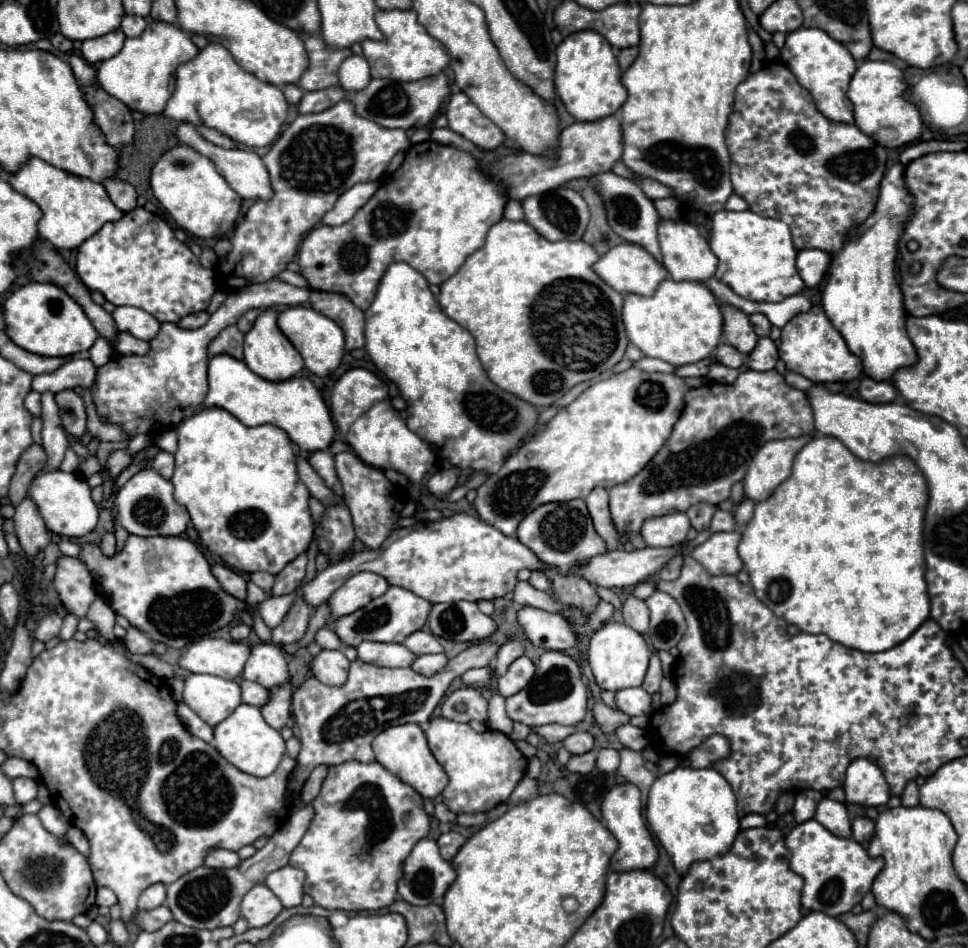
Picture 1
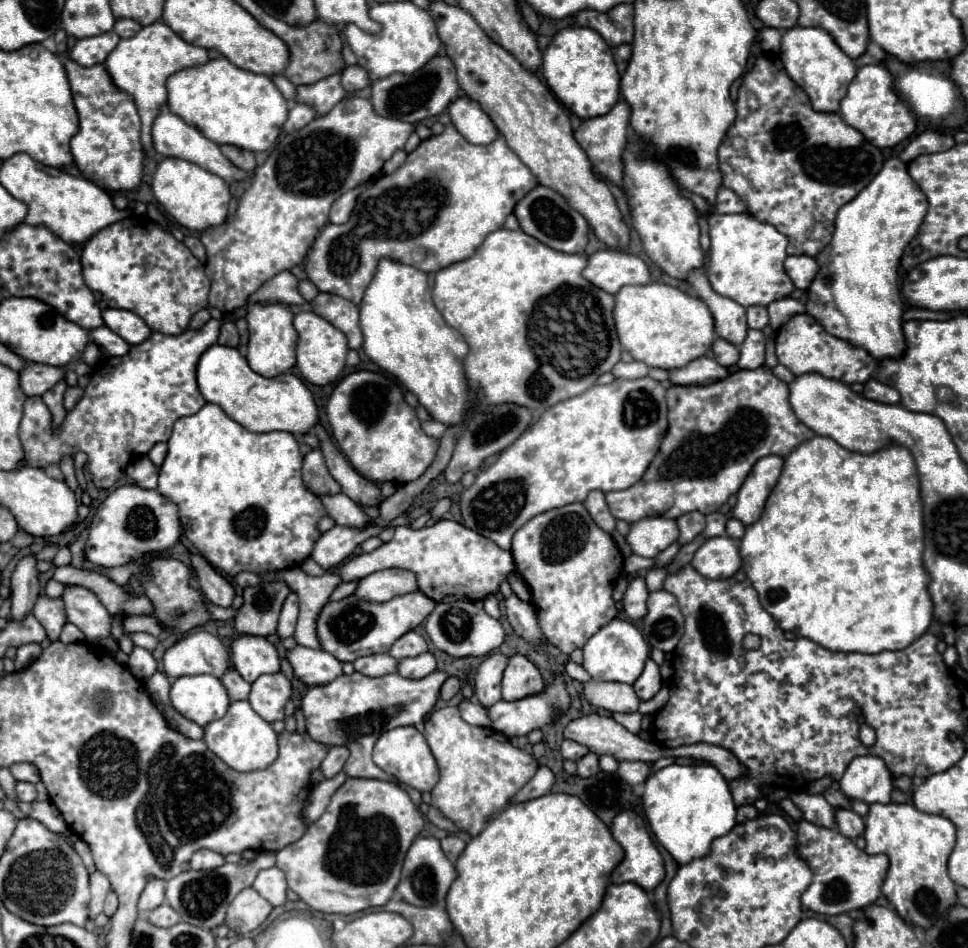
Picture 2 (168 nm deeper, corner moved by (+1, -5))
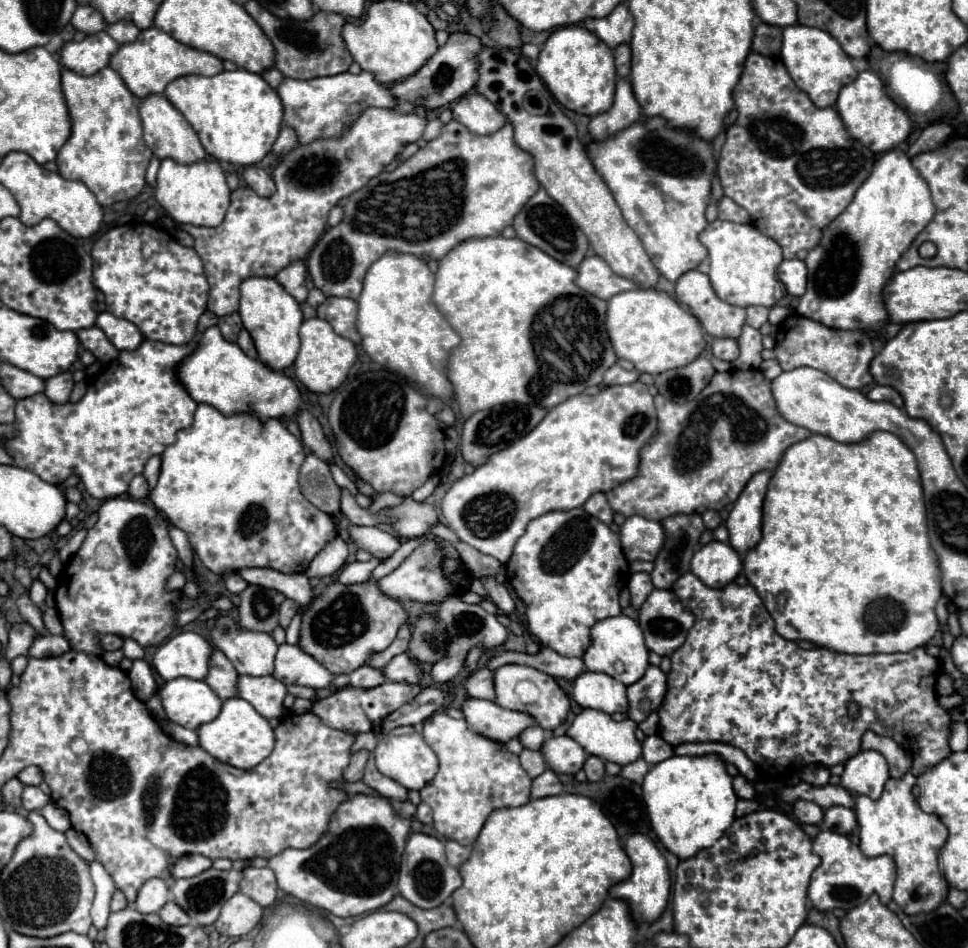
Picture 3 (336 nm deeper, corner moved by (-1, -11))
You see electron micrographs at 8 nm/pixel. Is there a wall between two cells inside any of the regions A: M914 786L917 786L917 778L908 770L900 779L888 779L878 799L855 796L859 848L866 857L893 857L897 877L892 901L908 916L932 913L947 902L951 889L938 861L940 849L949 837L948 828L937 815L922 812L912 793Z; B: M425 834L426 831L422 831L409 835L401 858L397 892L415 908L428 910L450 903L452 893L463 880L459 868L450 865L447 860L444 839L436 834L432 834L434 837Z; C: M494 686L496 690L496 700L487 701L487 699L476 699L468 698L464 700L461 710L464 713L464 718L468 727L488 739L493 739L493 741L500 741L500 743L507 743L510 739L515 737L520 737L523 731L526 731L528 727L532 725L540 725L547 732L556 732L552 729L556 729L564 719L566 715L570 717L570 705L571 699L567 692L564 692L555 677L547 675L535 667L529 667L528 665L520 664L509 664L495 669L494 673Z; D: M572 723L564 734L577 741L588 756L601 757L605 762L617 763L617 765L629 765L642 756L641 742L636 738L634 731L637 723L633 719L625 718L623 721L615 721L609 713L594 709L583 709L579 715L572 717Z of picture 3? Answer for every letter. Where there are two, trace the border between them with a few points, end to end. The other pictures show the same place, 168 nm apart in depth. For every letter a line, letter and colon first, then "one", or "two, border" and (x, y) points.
A: one
B: one
C: two, border (495, 702), (504, 708), (527, 712), (537, 724)
D: one

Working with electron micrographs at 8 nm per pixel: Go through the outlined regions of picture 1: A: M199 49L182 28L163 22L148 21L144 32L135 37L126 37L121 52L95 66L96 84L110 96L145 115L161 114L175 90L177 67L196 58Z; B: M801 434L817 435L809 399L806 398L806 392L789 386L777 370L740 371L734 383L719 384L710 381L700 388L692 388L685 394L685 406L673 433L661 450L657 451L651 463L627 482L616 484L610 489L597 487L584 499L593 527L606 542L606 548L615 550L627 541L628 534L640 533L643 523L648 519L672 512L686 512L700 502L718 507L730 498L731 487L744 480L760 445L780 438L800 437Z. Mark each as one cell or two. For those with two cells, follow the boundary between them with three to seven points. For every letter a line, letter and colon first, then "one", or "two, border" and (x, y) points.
A: one
B: two, border (608, 489), (610, 517), (621, 544)

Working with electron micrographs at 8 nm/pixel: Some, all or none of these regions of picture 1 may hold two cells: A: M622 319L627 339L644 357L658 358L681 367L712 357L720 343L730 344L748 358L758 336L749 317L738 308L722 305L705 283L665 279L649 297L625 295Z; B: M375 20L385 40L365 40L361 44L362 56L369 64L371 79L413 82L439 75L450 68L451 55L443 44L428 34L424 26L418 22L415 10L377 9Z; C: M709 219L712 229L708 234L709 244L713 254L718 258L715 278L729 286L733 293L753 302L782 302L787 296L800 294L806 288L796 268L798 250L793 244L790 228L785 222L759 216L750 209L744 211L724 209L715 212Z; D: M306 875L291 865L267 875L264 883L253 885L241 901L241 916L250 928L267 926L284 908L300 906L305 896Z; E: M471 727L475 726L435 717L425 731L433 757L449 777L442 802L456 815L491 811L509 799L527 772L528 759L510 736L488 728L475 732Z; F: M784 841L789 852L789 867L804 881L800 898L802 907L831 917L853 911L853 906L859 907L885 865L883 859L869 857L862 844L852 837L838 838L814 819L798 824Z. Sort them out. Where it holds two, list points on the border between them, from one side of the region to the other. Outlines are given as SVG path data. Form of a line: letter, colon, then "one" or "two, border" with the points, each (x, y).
A: two, border (722, 305), (723, 323), (723, 341)
B: one
C: one
D: two, border (264, 882), (274, 895), (284, 907)
E: one
F: one

